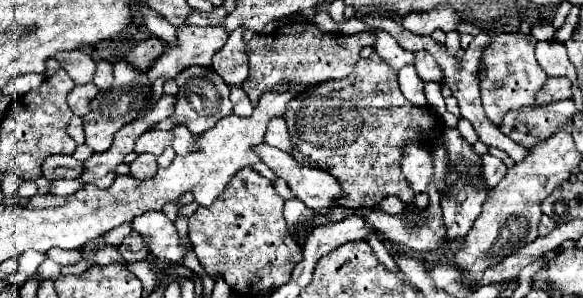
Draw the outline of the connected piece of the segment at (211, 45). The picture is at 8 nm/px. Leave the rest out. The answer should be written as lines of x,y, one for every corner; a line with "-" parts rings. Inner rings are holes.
181,27
177,29
177,47
167,47
165,55
157,59
153,69
149,69
147,77
149,81
155,81
157,77
173,79
187,67
199,65
209,67
213,55
225,45
229,37
229,31
225,27

